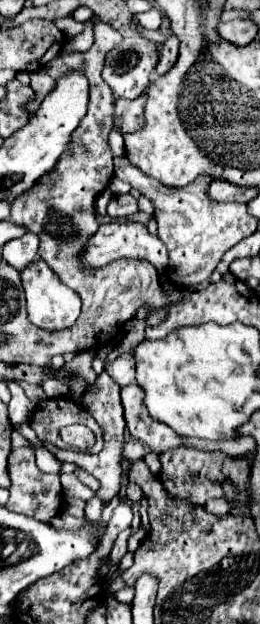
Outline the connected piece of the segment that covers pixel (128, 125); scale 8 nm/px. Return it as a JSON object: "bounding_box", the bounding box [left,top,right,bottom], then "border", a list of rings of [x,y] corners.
{"bounding_box":[114,94,146,134],"border":[[[146,94],[138,96],[134,100],[116,98],[116,102],[114,102],[114,124],[120,126],[122,134],[144,128],[144,102],[146,102]]]}

